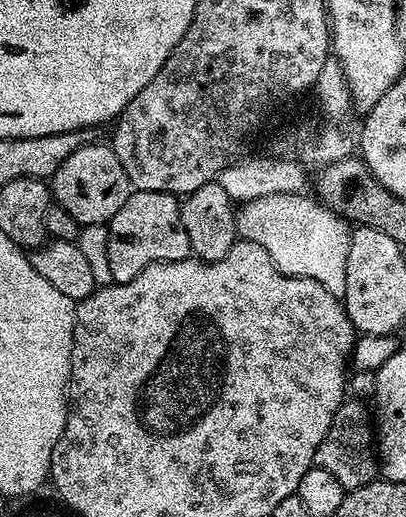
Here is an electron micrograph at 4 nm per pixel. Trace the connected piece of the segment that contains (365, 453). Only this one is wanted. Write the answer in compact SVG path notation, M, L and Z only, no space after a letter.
M359 399L344 400L337 415L333 415L333 423L329 431L325 431L325 439L321 439L321 447L317 447L315 452L315 465L329 471L329 475L334 475L344 491L365 487L370 481L376 480L379 473L373 417L368 406L366 409L363 405L366 404Z

